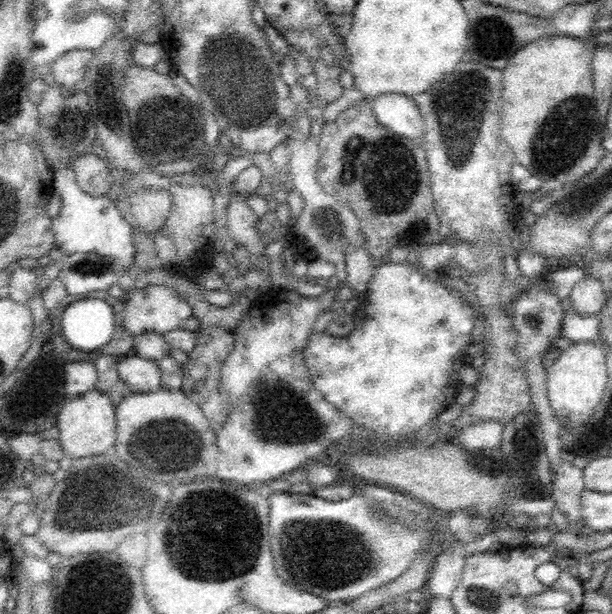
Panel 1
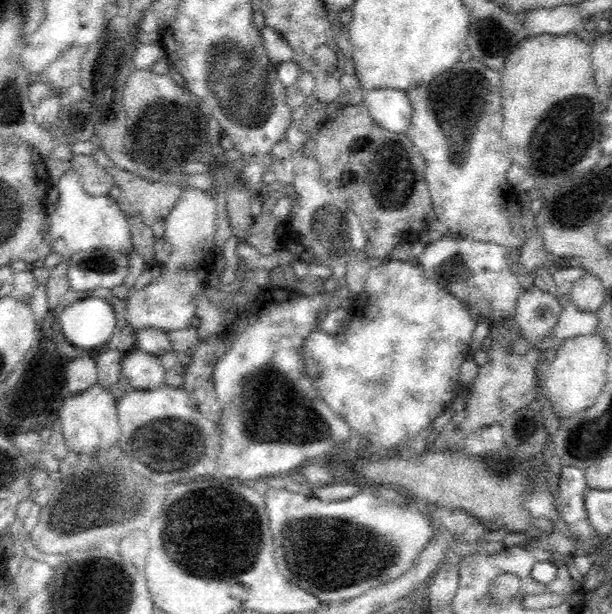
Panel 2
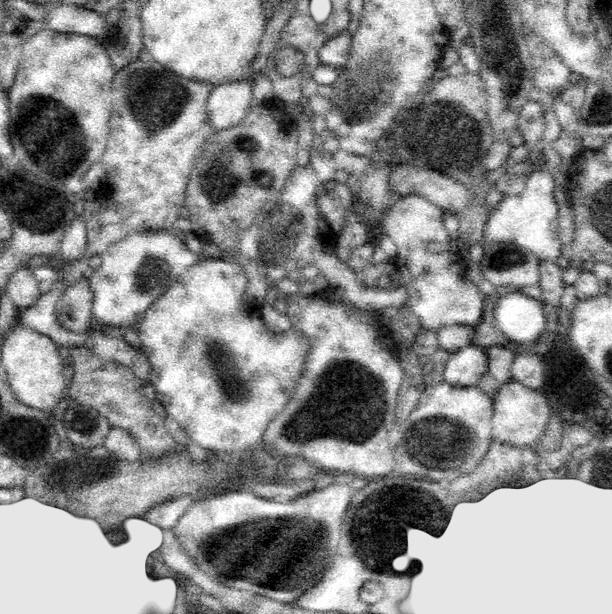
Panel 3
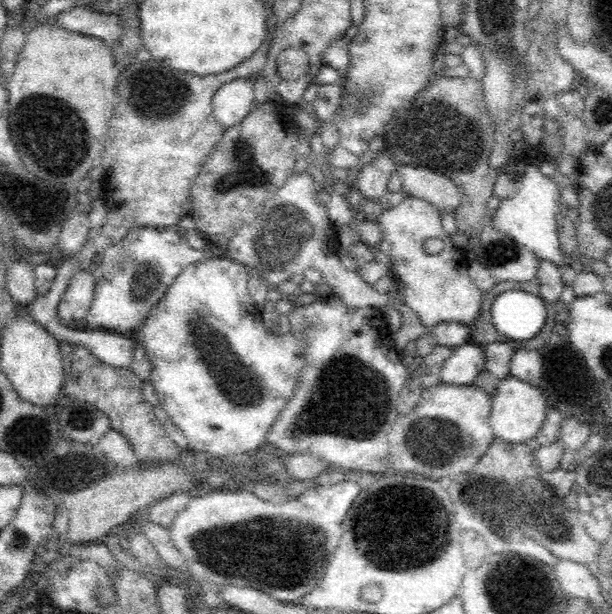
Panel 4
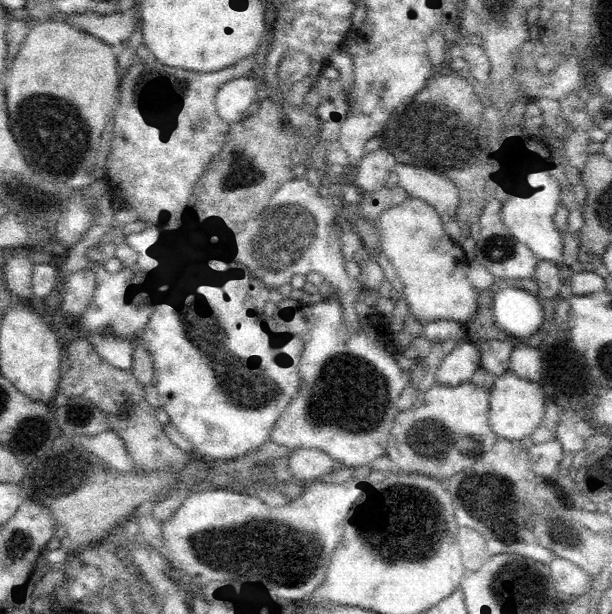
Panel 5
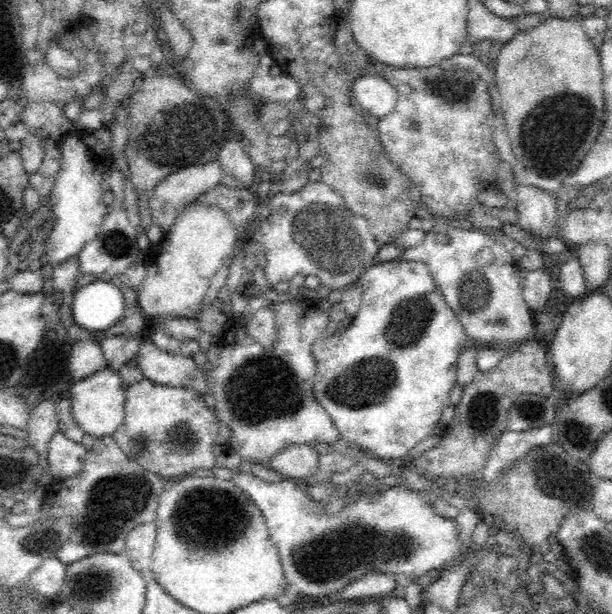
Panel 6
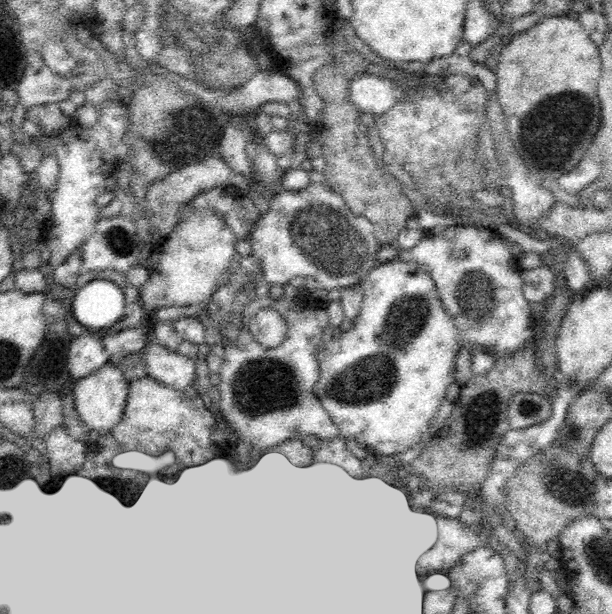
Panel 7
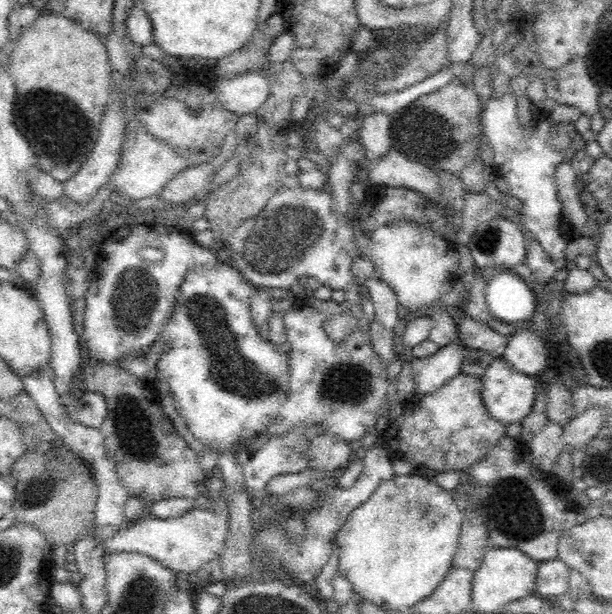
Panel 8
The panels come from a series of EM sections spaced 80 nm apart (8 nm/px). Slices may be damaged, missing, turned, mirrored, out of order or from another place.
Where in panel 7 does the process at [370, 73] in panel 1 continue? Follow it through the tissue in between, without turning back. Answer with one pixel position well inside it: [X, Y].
[409, 2]

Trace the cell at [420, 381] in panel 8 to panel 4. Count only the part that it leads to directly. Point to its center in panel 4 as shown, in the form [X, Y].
[464, 364]

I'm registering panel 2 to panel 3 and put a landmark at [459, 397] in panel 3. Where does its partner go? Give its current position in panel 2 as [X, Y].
[152, 397]

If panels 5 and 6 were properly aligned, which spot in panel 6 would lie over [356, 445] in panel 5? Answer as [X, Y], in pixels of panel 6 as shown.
[255, 445]

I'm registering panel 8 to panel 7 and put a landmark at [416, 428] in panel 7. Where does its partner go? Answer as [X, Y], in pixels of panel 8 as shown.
[195, 428]

